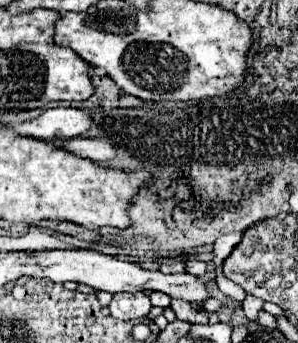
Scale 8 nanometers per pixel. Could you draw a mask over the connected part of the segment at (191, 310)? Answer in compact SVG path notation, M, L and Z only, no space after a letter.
M173 300L171 308L179 320L187 320L191 324L211 324L211 322L219 320L219 316L215 312L205 312L205 310L197 308L195 304L189 304L183 300Z

